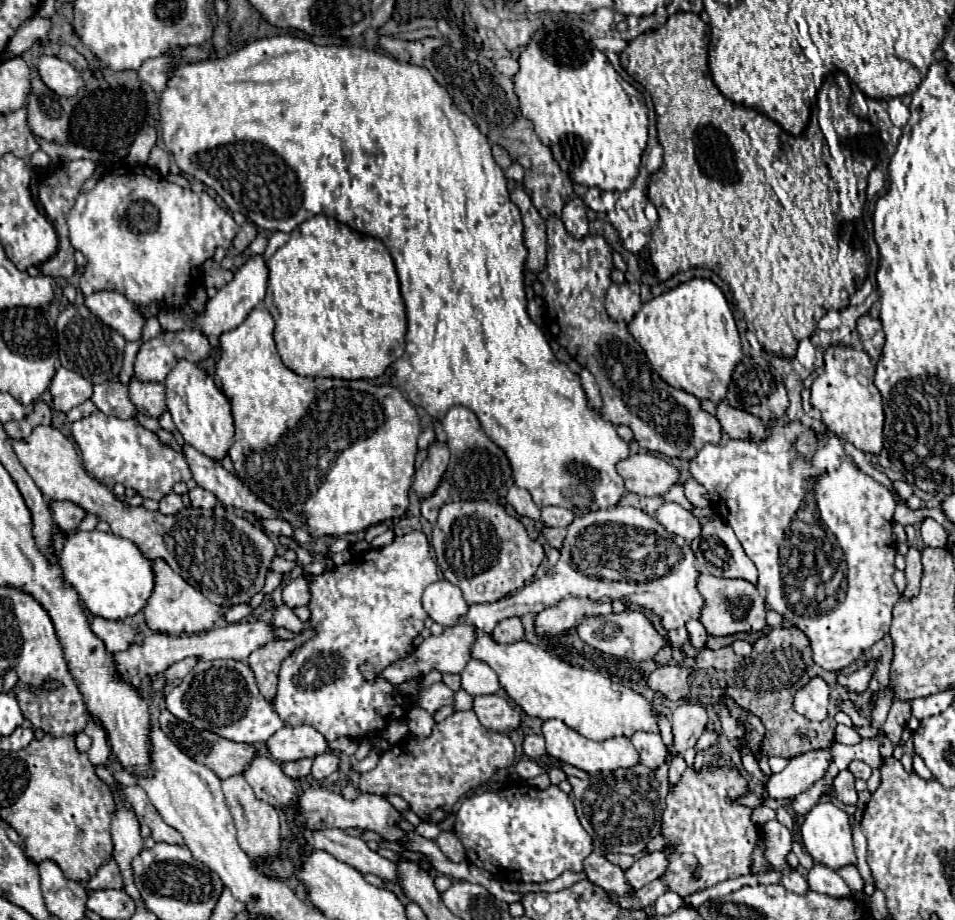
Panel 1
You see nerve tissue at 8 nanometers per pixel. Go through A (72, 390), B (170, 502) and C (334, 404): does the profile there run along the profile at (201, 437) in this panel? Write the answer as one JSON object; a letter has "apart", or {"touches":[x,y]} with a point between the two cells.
{"A":"apart","B":"apart","C":{"touches":[230,411]}}

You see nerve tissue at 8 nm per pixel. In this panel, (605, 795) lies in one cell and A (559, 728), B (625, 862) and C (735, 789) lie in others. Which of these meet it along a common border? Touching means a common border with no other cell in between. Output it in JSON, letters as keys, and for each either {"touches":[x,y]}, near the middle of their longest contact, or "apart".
{"A":{"touches":[615,771]},"B":{"touches":[619,852]},"C":{"touches":[663,811]}}

